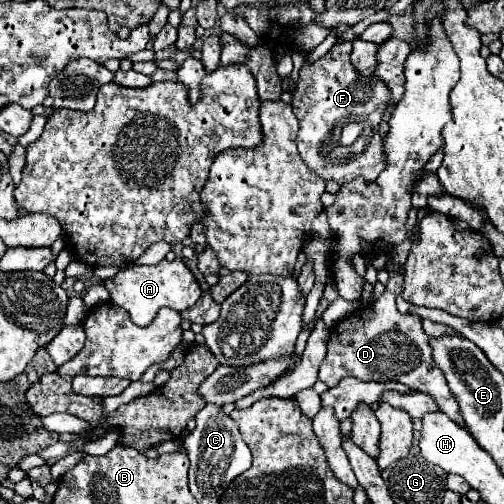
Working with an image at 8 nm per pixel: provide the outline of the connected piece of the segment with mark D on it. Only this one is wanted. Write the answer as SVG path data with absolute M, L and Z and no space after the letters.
M390 273L390 279L386 283L386 291L376 299L374 305L370 307L360 307L358 311L354 311L352 315L348 315L346 319L342 319L332 331L330 331L330 339L328 339L328 353L326 359L320 367L318 379L324 381L328 387L336 387L340 383L342 377L356 377L362 381L398 381L402 385L408 385L412 389L418 389L422 393L428 393L432 397L436 397L438 407L460 427L464 425L464 419L460 415L460 407L456 397L452 395L446 377L440 369L436 369L436 363L432 359L432 347L428 337L424 335L424 329L420 325L420 317L410 315L410 313L398 313L396 311L396 297L402 293L402 285L404 285L404 277L400 273Z

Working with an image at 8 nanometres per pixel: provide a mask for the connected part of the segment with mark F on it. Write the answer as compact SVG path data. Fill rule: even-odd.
M336 43L322 59L312 65L304 65L292 97L292 111L300 123L296 139L300 157L314 173L326 181L332 179L338 185L354 181L356 177L364 177L372 183L386 169L386 153L378 127L388 103L388 89L384 89L376 77L364 81L360 73L354 73L350 53L352 43ZM348 123L360 123L360 135L350 147L344 147L340 137Z

